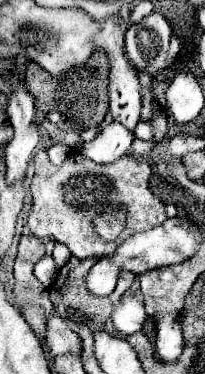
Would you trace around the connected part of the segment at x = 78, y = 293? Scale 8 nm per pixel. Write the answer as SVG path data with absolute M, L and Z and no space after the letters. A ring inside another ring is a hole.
M75 256L69 258L69 262L59 270L55 282L51 284L49 288L49 298L55 306L55 312L67 322L67 326L71 330L75 330L77 334L87 334L95 328L103 328L107 330L109 334L113 336L119 336L119 332L113 328L113 322L111 322L111 312L113 312L113 304L117 304L117 300L125 294L125 290L129 290L129 286L133 284L135 276L129 274L129 272L121 272L119 280L117 280L117 290L107 296L107 298L99 298L99 296L93 296L87 288L85 288L85 272L89 272L89 268L93 268L93 264L97 264L95 260L77 260Z

